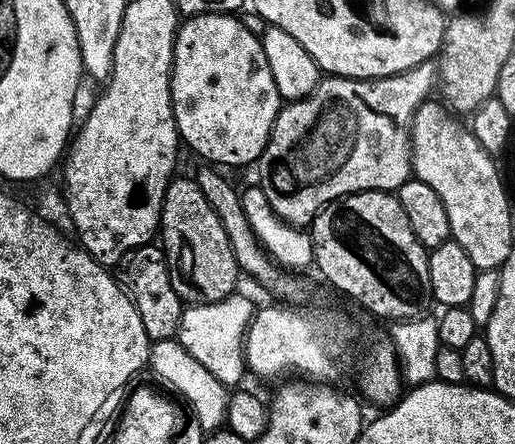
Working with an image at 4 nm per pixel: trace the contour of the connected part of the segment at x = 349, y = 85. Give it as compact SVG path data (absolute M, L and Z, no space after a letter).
M433 64L418 65L414 69L409 69L406 73L399 73L396 77L375 77L373 79L359 79L357 77L335 77L327 76L319 80L318 86L309 93L308 96L300 98L299 101L291 101L283 104L278 111L278 118L270 132L268 143L264 147L262 156L256 162L256 170L262 178L260 184L264 195L268 195L268 203L272 203L272 211L281 221L286 221L290 225L306 227L313 222L314 217L318 214L329 201L335 201L337 197L347 197L349 193L362 193L366 189L381 189L383 191L397 191L405 182L409 181L412 176L410 168L410 138L408 129L405 124L397 125L394 117L403 117L409 119L414 116L415 110L423 101L431 96L430 93L436 89L436 69Z

